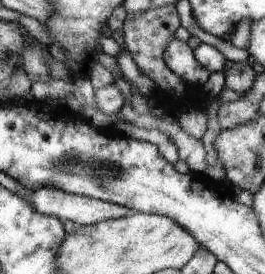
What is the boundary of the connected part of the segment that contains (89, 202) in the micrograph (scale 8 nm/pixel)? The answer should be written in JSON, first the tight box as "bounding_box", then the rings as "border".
{"bounding_box":[21,186,134,226],"border":[[[24,186],[24,194],[21,198],[39,214],[54,216],[62,222],[71,220],[76,226],[118,219],[134,212],[134,210],[99,199],[64,193],[50,186],[32,189]]]}

